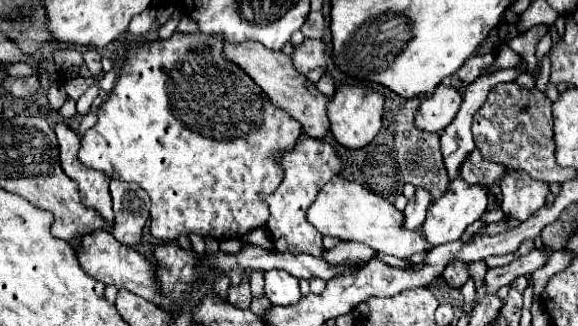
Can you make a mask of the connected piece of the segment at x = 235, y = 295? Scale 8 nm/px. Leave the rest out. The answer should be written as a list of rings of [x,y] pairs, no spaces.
[[[242,279],[242,283],[238,287],[230,287],[226,301],[238,309],[248,309],[252,295],[250,295],[250,281]]]

